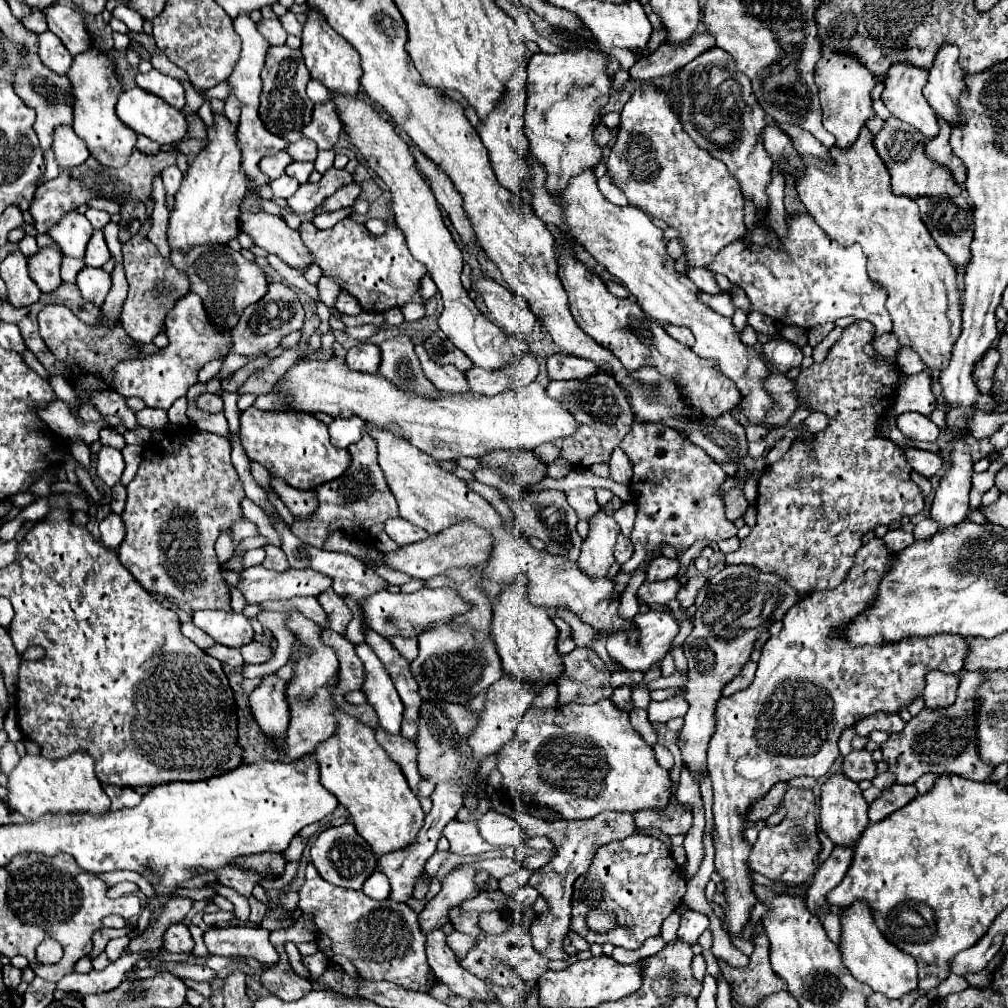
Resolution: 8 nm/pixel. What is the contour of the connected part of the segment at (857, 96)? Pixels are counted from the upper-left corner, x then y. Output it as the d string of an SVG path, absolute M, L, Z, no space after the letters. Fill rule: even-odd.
M823 47L823 57L815 71L815 83L819 87L821 107L823 107L823 125L837 139L835 147L849 149L859 137L861 127L875 115L871 91L877 85L877 79L851 55L831 53Z

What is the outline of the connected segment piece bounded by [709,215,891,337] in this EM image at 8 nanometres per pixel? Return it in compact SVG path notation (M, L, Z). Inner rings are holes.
M811 215L787 217L787 223L789 235L781 241L781 251L775 253L775 249L759 245L747 249L743 241L735 241L719 251L709 269L713 269L713 273L723 273L733 285L741 287L751 301L751 311L761 311L781 325L811 329L851 315L873 323L875 337L889 333L891 315L885 309L887 293L867 277L867 257L861 246L841 247Z

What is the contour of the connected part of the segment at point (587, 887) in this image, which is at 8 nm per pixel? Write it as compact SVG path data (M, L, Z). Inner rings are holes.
M633 833L625 839L599 847L591 867L575 881L573 887L573 931L583 935L587 943L613 943L615 947L623 949L639 949L647 937L659 935L665 917L669 917L681 903L685 895L685 877L663 841L651 835ZM593 907L615 913L619 925L607 935L591 933L585 925L585 915Z

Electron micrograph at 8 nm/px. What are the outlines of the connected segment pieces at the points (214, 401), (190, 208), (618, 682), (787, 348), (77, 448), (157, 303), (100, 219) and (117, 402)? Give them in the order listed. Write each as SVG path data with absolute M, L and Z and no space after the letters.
M203 393L195 399L195 405L201 409L201 411L207 411L207 413L219 413L223 411L223 401L221 397L213 395L213 393Z
M215 115L215 127L207 129L207 145L191 163L175 195L175 207L169 215L167 241L173 251L187 253L195 245L227 245L239 235L237 205L247 193L245 175L241 173L241 151L235 143L237 127L223 115Z
M617 671L611 675L613 687L621 687L621 685L633 687L635 683L641 683L641 681L643 681L643 673L639 673L639 671Z
M775 337L763 345L763 355L783 373L787 373L793 367L799 367L803 361L803 353L799 345L791 345L783 337Z
M75 441L75 443L71 443L71 455L81 463L81 465L85 465L87 469L89 469L89 447L85 447L85 443L81 443L81 441Z
M141 233L133 235L123 245L123 257L125 257L125 275L129 281L129 295L121 311L121 323L135 341L153 343L155 335L159 333L165 321L169 305L173 305L181 295L189 293L189 281L171 263L167 263L159 255L157 247Z
M87 209L85 217L91 221L91 225L93 225L95 229L103 229L103 227L109 223L109 219L111 219L109 213L99 211L99 209Z
M101 391L93 397L93 403L101 415L117 415L127 431L139 431L141 425L135 417L135 411L127 405L127 399L117 395L117 391Z

